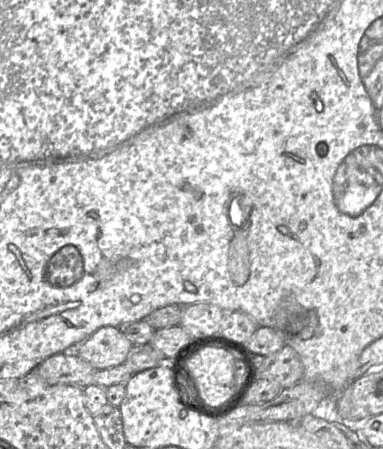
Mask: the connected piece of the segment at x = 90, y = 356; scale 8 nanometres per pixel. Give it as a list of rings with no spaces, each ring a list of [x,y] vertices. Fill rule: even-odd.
[[[104,326],[75,347],[73,352],[96,370],[103,370],[122,365],[133,346],[120,328]]]

